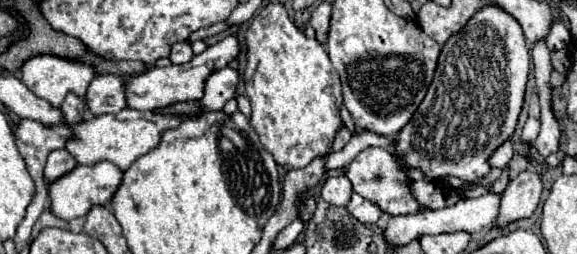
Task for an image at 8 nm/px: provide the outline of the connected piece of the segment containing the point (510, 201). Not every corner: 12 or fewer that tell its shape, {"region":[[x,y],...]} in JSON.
{"region":[[529,170],[507,184],[495,224],[529,218],[541,176]]}

